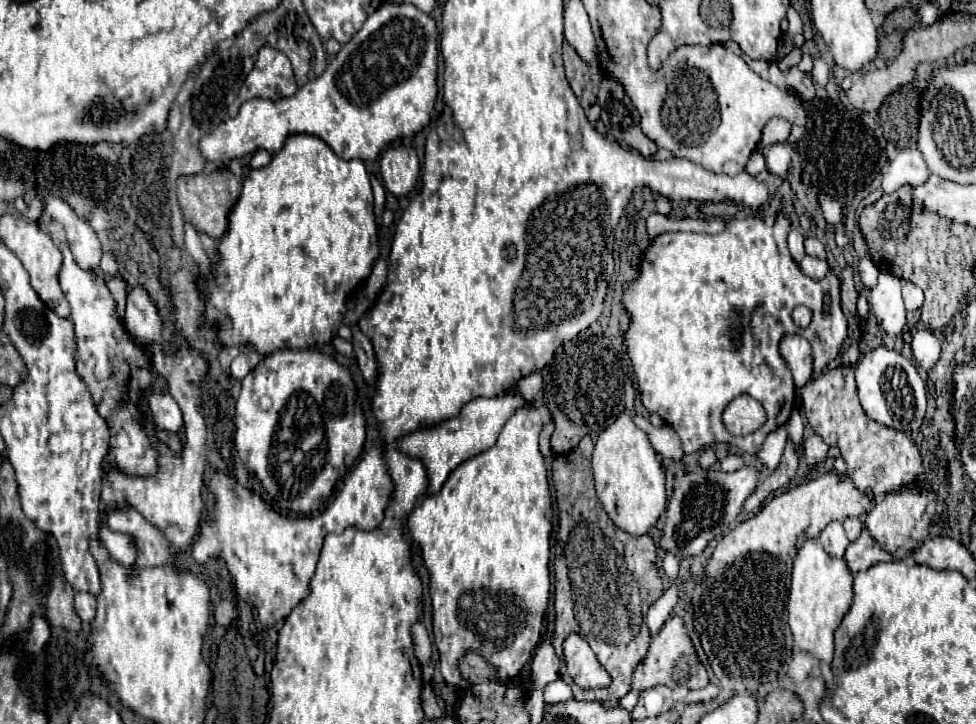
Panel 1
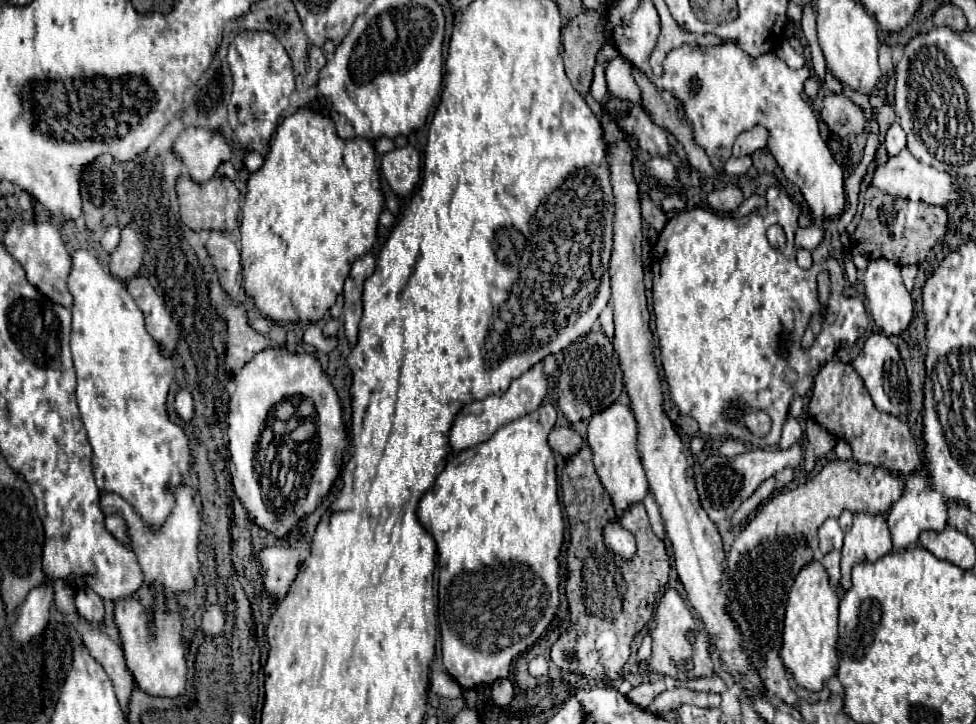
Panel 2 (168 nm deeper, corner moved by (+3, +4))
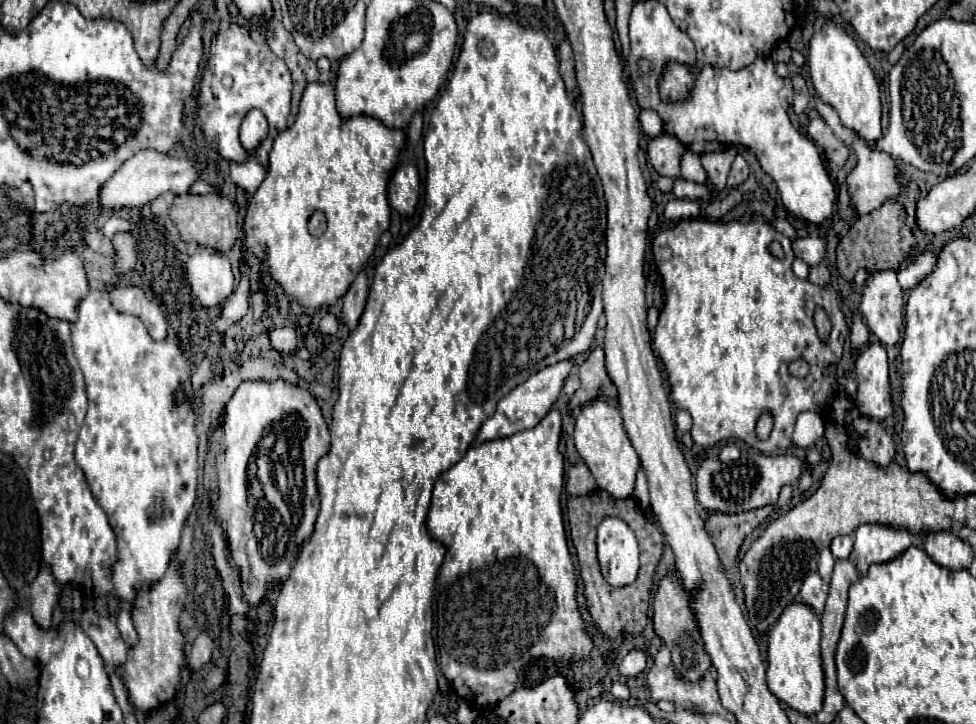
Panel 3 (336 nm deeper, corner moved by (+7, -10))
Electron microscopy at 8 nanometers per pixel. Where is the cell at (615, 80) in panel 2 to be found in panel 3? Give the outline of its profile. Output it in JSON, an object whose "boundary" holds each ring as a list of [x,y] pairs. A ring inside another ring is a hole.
{"boundary":[[[645,108],[645,110],[639,112],[639,122],[641,122],[643,132],[645,132],[647,136],[651,136],[651,138],[655,138],[655,136],[659,136],[659,134],[663,132],[661,118],[659,118],[659,114],[657,114],[655,110],[651,110],[651,108]]]}

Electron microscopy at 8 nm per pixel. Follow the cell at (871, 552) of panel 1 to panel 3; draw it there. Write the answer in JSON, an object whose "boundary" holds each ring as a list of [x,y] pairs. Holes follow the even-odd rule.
{"boundary":[[[813,572],[813,574],[809,574],[807,580],[803,582],[801,592],[797,594],[795,600],[809,604],[817,614],[821,614],[823,608],[825,608],[827,594],[829,594],[829,582],[825,582],[825,580],[819,576],[819,572]]]}

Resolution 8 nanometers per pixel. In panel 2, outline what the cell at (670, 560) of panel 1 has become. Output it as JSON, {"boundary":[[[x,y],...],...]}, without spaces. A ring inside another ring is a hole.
{"boundary":[[[647,492],[643,504],[645,504],[645,510],[647,510],[647,514],[649,514],[649,522],[651,522],[651,526],[653,526],[653,532],[655,532],[661,540],[665,540],[665,530],[663,530],[661,512],[659,512],[659,506],[657,506],[655,498],[651,496],[651,492]]]}

